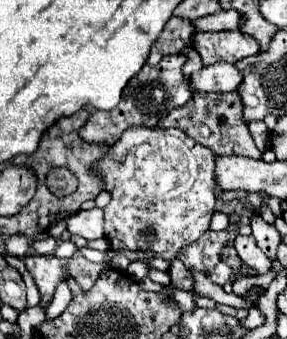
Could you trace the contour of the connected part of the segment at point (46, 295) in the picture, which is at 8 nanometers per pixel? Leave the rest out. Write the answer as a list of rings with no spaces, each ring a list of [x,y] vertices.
[[[27,255],[23,261],[25,261],[29,275],[37,283],[39,293],[41,293],[39,305],[43,309],[47,309],[57,285],[71,277],[69,267],[67,267],[67,259],[59,259],[55,255]]]

